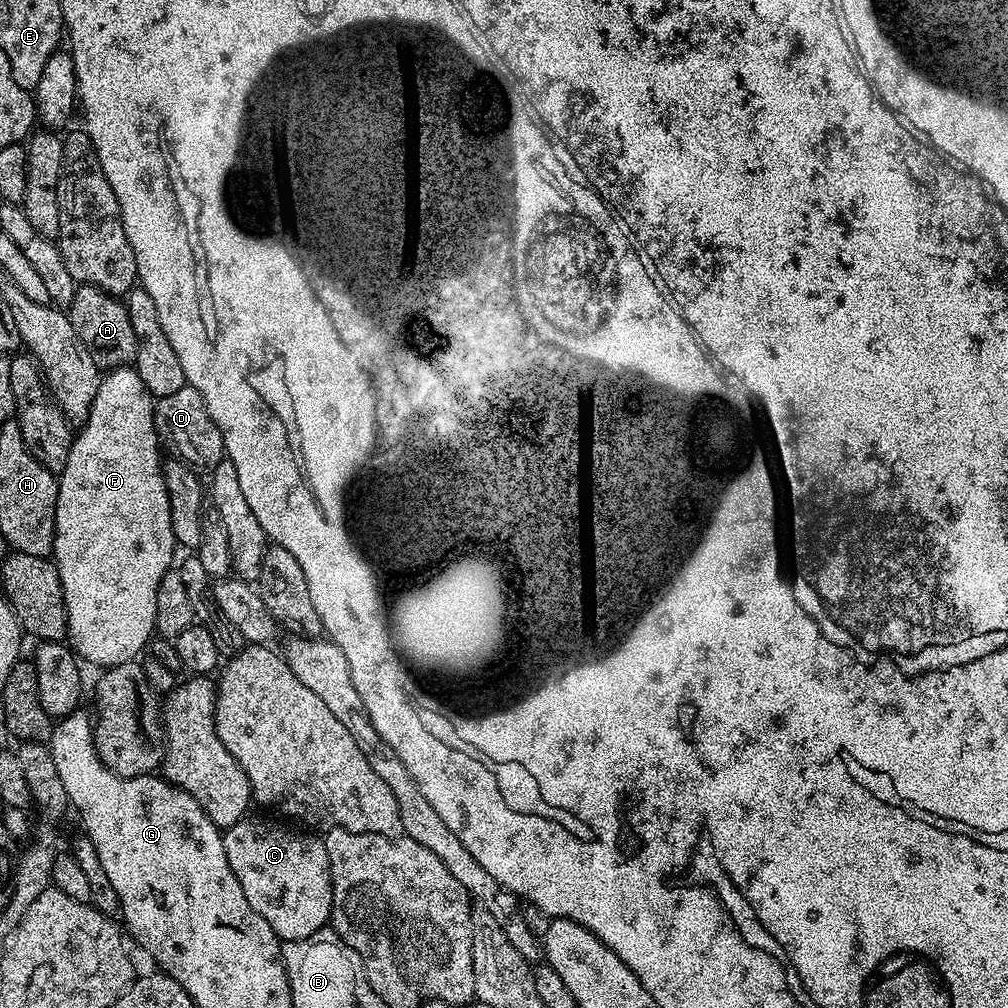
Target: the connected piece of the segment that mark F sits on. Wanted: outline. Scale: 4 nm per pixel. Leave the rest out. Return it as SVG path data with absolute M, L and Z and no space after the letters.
M125 366L123 368L113 368L101 379L98 386L98 394L94 398L94 402L90 406L88 411L87 420L83 421L82 427L84 428L75 433L72 445L70 446L70 458L66 458L66 466L58 474L60 485L58 486L58 502L56 503L56 541L52 544L52 550L54 553L54 563L58 574L60 575L60 581L62 582L62 594L64 595L64 605L66 606L66 618L68 619L68 636L70 637L71 647L74 649L77 657L81 661L87 662L89 660L92 664L100 664L99 666L111 666L113 664L121 664L127 660L136 660L139 657L139 652L149 647L150 641L153 639L156 632L156 611L158 610L158 586L160 585L160 579L168 573L173 567L172 555L178 552L178 545L174 538L174 522L172 521L172 499L168 493L168 480L164 476L164 465L162 463L162 455L160 456L160 448L162 452L162 441L159 434L156 433L156 405L154 403L154 397L148 393L146 386L142 382L142 378L136 373L135 367Z

